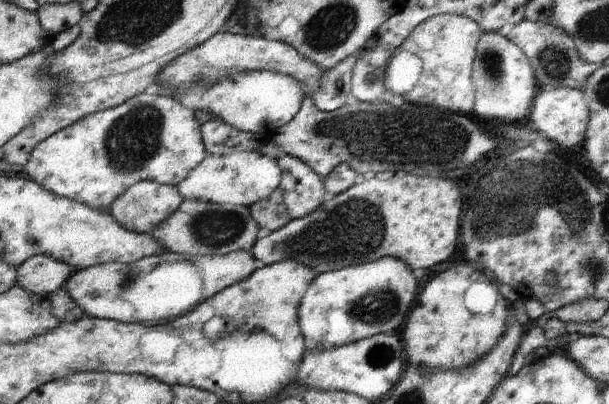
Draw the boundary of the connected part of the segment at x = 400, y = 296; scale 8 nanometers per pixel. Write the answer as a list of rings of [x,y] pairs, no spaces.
[[[380,258],[376,262],[347,266],[318,275],[299,304],[299,325],[300,332],[303,332],[305,348],[320,352],[329,347],[337,348],[372,338],[380,333],[396,333],[404,325],[412,306],[416,303],[419,275],[398,258]]]

